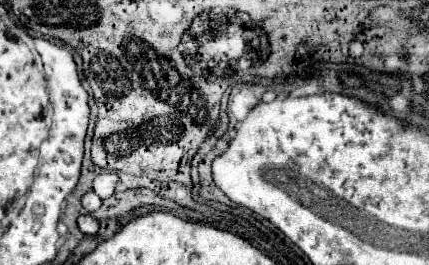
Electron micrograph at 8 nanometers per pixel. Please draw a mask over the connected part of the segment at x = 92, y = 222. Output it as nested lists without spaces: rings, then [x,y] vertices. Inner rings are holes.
[[[81,215],[81,217],[77,219],[77,223],[79,223],[79,229],[81,229],[85,235],[95,235],[97,229],[99,229],[99,221],[97,221],[95,217],[91,217],[91,215]]]

